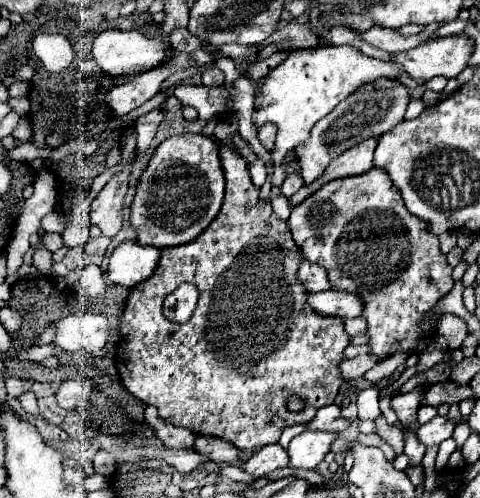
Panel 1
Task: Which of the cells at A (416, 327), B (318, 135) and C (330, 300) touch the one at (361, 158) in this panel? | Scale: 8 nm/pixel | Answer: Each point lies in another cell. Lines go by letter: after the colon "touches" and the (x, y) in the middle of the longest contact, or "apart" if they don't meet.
A: touches (330, 181)
B: touches (339, 154)
C: apart

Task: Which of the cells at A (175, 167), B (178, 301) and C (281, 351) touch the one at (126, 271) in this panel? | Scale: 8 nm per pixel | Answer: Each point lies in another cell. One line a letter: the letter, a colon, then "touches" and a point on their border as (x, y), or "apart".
A: touches (146, 245)
B: apart
C: touches (152, 273)

